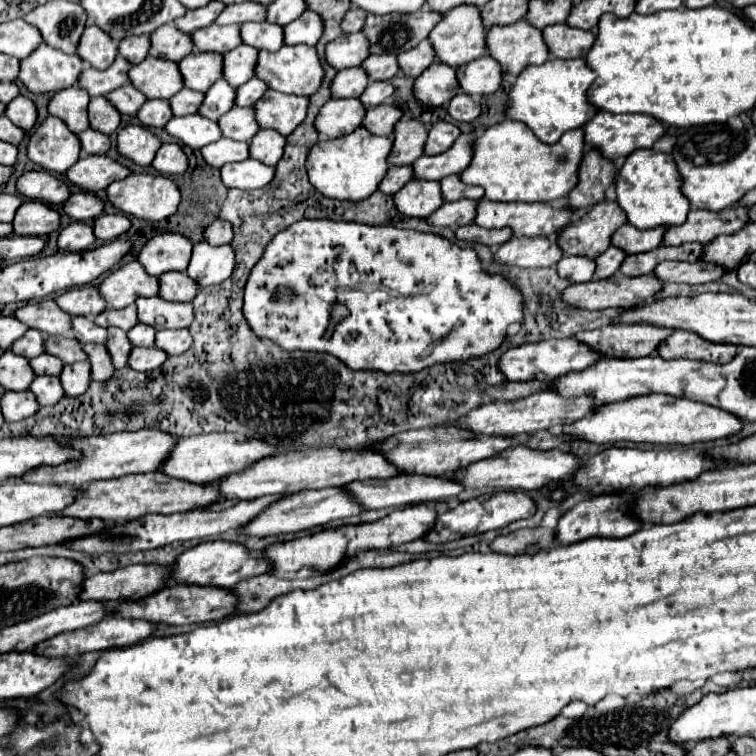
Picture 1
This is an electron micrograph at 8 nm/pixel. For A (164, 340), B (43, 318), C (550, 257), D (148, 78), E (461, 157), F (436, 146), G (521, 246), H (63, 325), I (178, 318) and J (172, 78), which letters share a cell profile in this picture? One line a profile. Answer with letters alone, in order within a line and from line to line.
A
B H
C G
D J
E
F
I

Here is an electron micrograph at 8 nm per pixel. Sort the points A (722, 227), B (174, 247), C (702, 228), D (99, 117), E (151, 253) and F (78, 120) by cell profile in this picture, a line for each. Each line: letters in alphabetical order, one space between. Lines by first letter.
A C
B E
D
F

